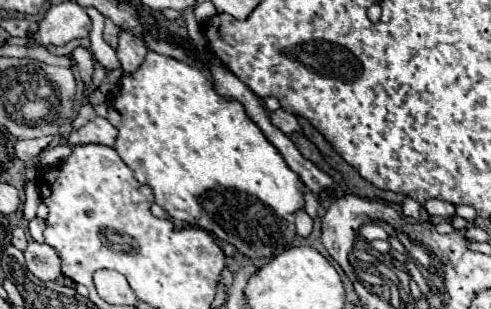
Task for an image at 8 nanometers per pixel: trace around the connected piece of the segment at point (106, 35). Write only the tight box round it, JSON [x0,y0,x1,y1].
[103,19,121,49]

